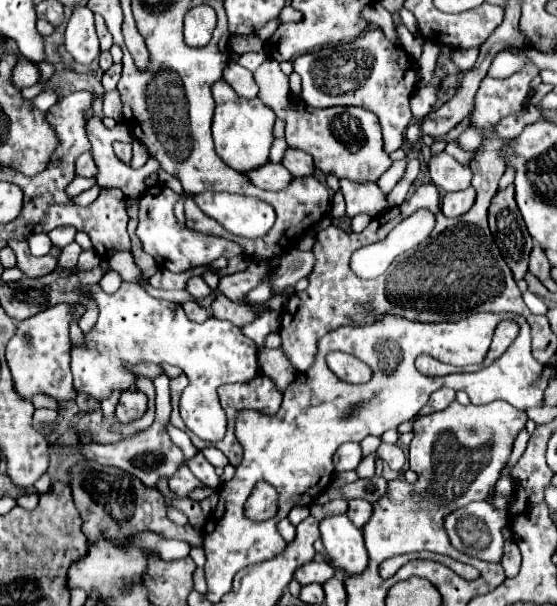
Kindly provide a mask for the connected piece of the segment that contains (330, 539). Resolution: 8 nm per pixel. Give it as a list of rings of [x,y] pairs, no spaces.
[[[345,514],[321,520],[319,530],[329,564],[335,572],[353,578],[367,570],[369,556],[363,544],[363,532],[357,530]]]

